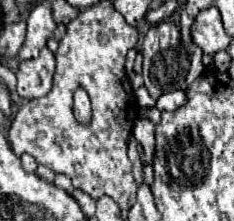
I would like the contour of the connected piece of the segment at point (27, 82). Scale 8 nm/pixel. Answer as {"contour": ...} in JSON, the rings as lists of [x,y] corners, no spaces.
{"contour":[[[42,49],[38,59],[28,59],[20,63],[20,71],[16,73],[18,95],[24,99],[44,97],[52,89],[52,75],[54,75],[54,53]]]}

